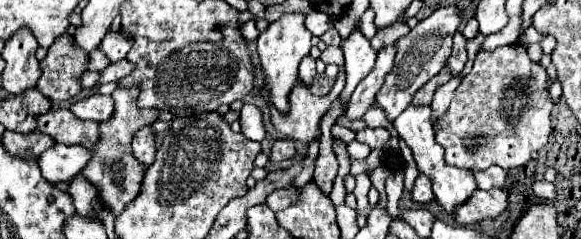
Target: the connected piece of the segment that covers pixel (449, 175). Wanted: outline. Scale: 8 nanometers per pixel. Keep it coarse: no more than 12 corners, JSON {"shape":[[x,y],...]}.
{"shape":[[406,107],[394,129],[446,213],[476,189],[434,141],[430,107]]}

